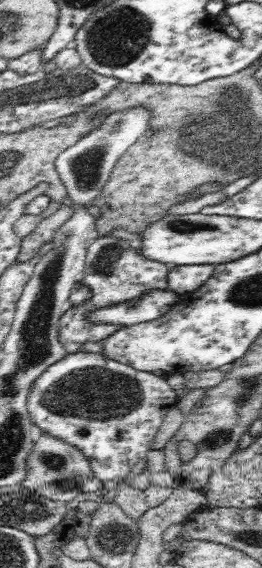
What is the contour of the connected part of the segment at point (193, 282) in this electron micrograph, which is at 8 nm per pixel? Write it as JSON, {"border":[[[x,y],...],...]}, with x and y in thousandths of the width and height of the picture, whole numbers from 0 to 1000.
{"border":[[[817,465],[664,468],[641,479],[645,511],[695,519],[756,511],[817,479]]]}

